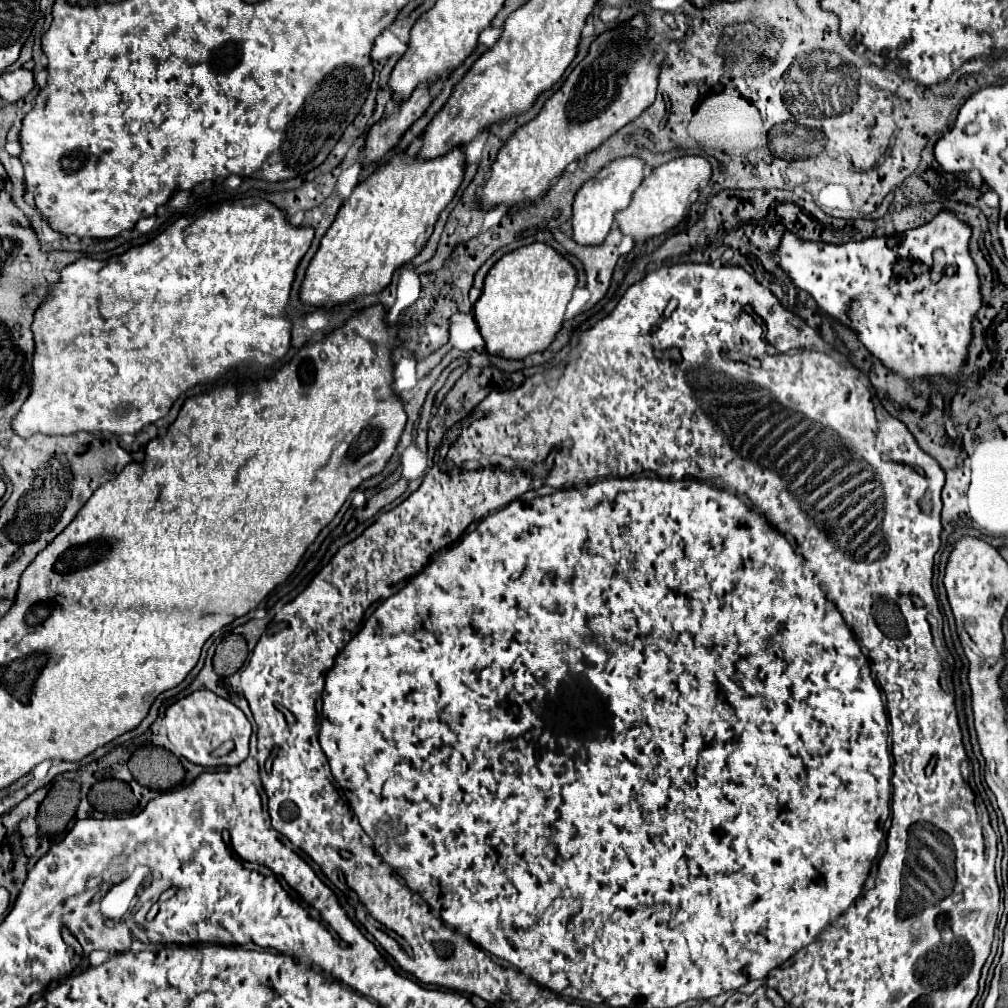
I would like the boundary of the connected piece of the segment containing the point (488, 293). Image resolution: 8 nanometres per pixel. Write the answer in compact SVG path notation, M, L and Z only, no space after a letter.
M532 243L512 253L506 253L488 271L484 279L482 297L474 305L474 317L486 341L486 351L490 355L500 355L506 359L524 359L532 353L546 351L554 341L556 333L562 329L566 305L570 303L576 285L578 285L578 273L574 265L546 243Z

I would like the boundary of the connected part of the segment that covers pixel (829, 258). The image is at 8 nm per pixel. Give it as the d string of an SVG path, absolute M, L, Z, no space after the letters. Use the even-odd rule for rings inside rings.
M940 211L930 223L902 233L902 241L892 247L886 237L832 245L806 241L786 231L776 255L780 269L798 291L808 291L830 317L852 323L859 340L888 371L916 381L934 375L958 377L964 371L972 339L972 320L982 307L977 266L970 257L970 237L972 227L966 221L952 211ZM936 249L946 253L948 265L958 267L958 275L932 283L928 271L920 275L914 275L912 269L894 273L894 265L900 259L920 261L932 267L932 253ZM872 281L886 283L876 283L868 289Z

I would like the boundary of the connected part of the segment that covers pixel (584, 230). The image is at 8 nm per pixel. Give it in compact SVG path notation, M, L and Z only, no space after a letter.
M626 155L614 159L610 165L602 167L596 177L586 181L574 199L574 213L572 213L572 237L582 245L600 245L614 223L614 213L626 209L632 199L632 193L638 189L646 175L646 163L636 155Z

